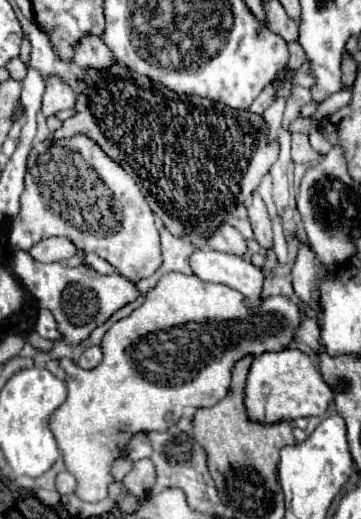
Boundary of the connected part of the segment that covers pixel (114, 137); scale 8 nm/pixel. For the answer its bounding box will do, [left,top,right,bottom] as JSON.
[53,63,279,243]

